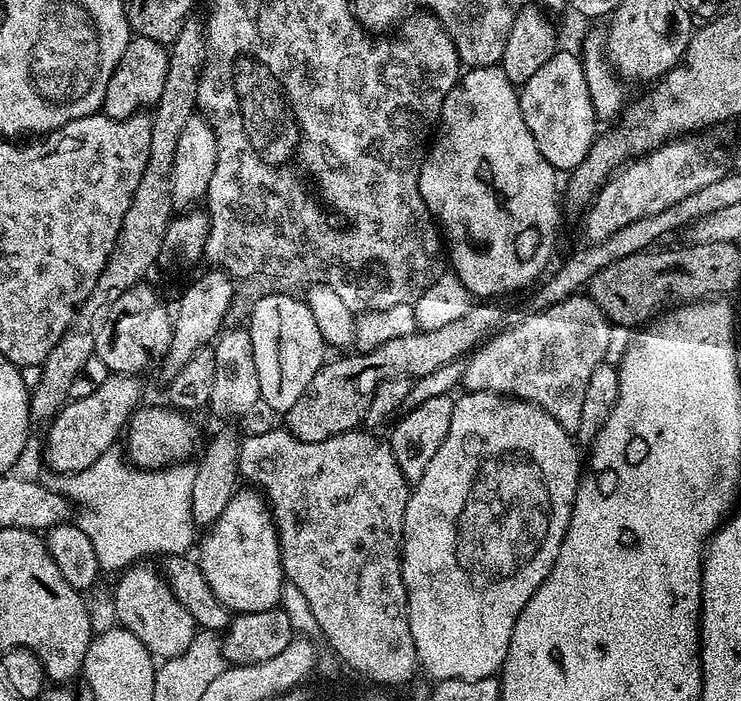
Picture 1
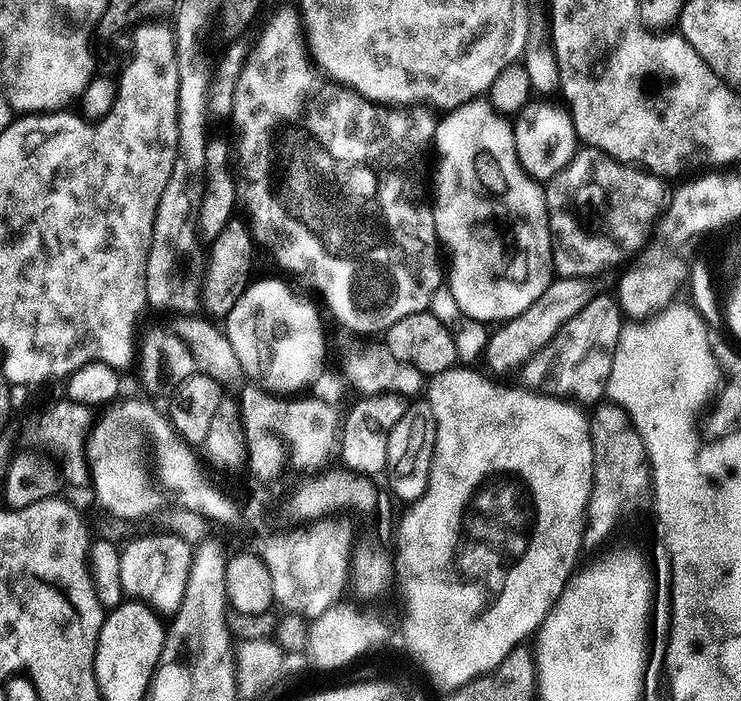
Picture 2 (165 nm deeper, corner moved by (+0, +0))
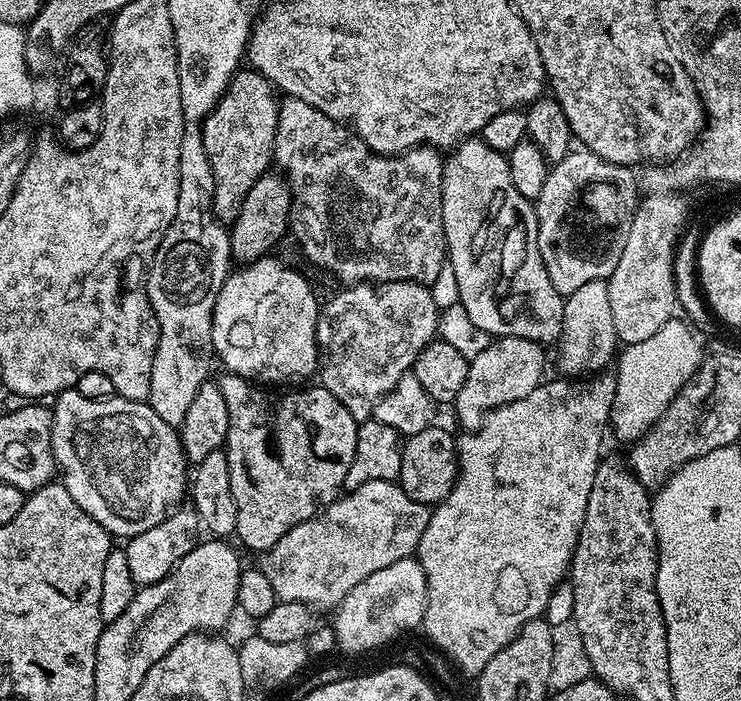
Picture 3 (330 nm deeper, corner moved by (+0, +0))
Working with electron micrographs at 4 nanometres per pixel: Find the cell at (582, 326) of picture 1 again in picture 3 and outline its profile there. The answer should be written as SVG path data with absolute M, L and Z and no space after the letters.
M602 280L586 282L566 297L564 317L560 327L560 368L565 377L584 378L589 374L600 374L608 363L613 363L618 352L618 341L614 330L614 317L610 311L610 290Z

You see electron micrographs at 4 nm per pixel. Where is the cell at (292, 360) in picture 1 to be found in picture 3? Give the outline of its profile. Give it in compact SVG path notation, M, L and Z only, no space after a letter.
M265 258L262 260L254 260L245 263L240 268L233 271L224 279L222 290L216 296L216 305L214 306L214 314L212 315L212 348L214 352L220 355L220 360L225 365L223 366L227 371L232 372L235 376L241 376L243 380L250 380L253 382L264 382L260 380L292 380L295 376L308 376L317 371L318 357L316 354L316 323L320 317L320 309L322 307L321 301L316 301L316 296L312 293L312 288L308 285L308 280L304 276L299 276L292 268L287 268L284 264L279 264L273 258Z

